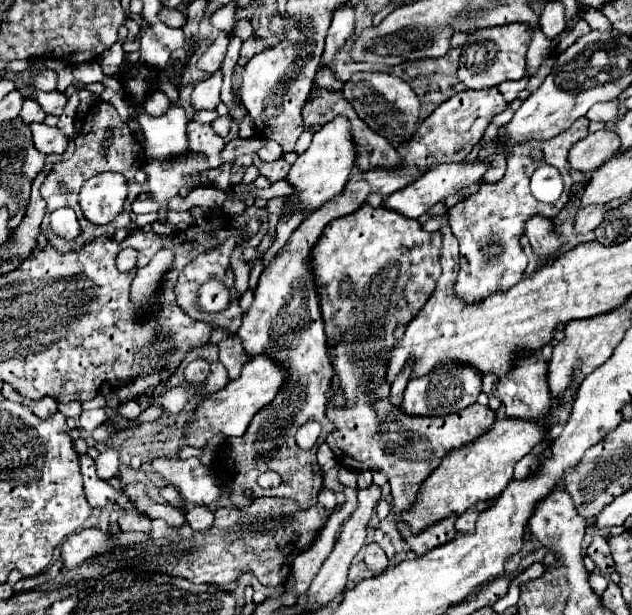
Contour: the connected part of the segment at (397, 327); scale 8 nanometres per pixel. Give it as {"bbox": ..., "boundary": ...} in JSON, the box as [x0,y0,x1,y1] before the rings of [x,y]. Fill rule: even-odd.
{"bbox":[312,203,496,555],"boundary":[[[366,203],[362,209],[356,209],[338,221],[330,221],[312,253],[326,339],[332,349],[330,357],[336,371],[332,381],[346,395],[346,407],[330,407],[326,411],[326,417],[336,425],[330,437],[326,437],[326,443],[334,451],[338,465],[354,471],[374,469],[388,477],[396,527],[416,555],[424,555],[450,541],[456,535],[456,515],[452,513],[444,521],[428,525],[422,529],[424,533],[412,533],[402,521],[402,513],[412,509],[418,489],[438,467],[440,459],[450,451],[472,443],[490,429],[496,419],[490,407],[478,403],[446,417],[428,419],[410,417],[388,401],[390,385],[382,375],[382,367],[386,367],[384,361],[388,359],[394,341],[402,337],[414,313],[418,313],[434,291],[442,271],[438,261],[440,247],[440,231],[428,233],[416,219],[408,219],[384,205],[370,207]]]}

